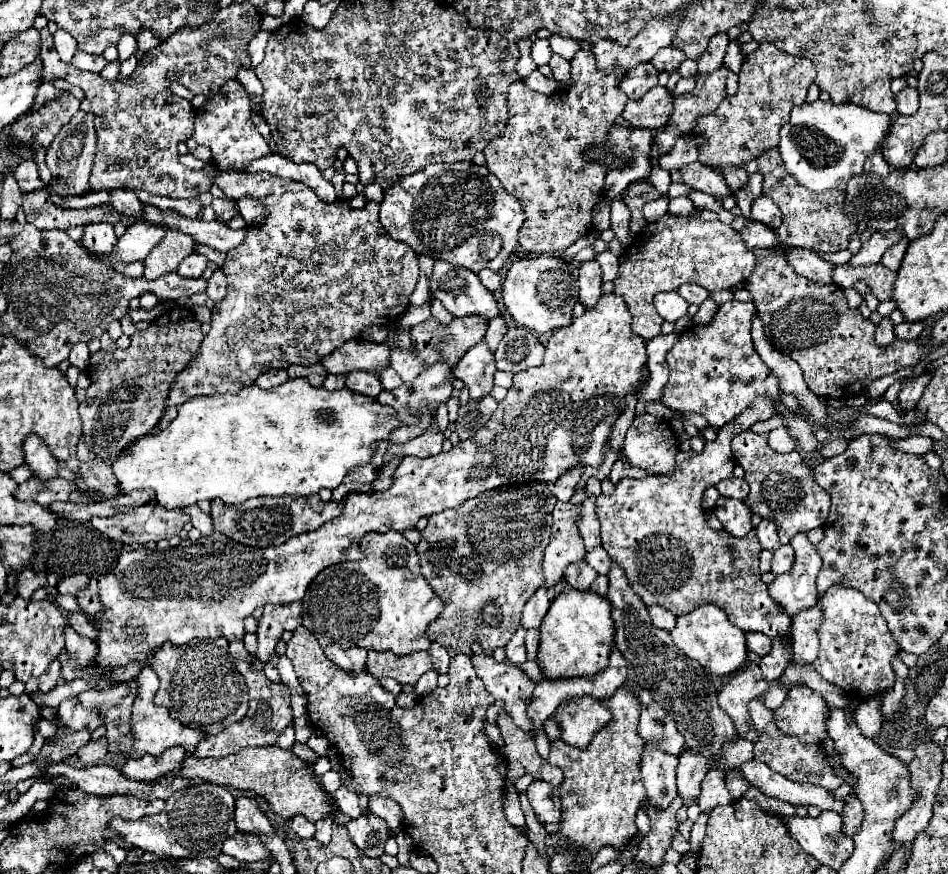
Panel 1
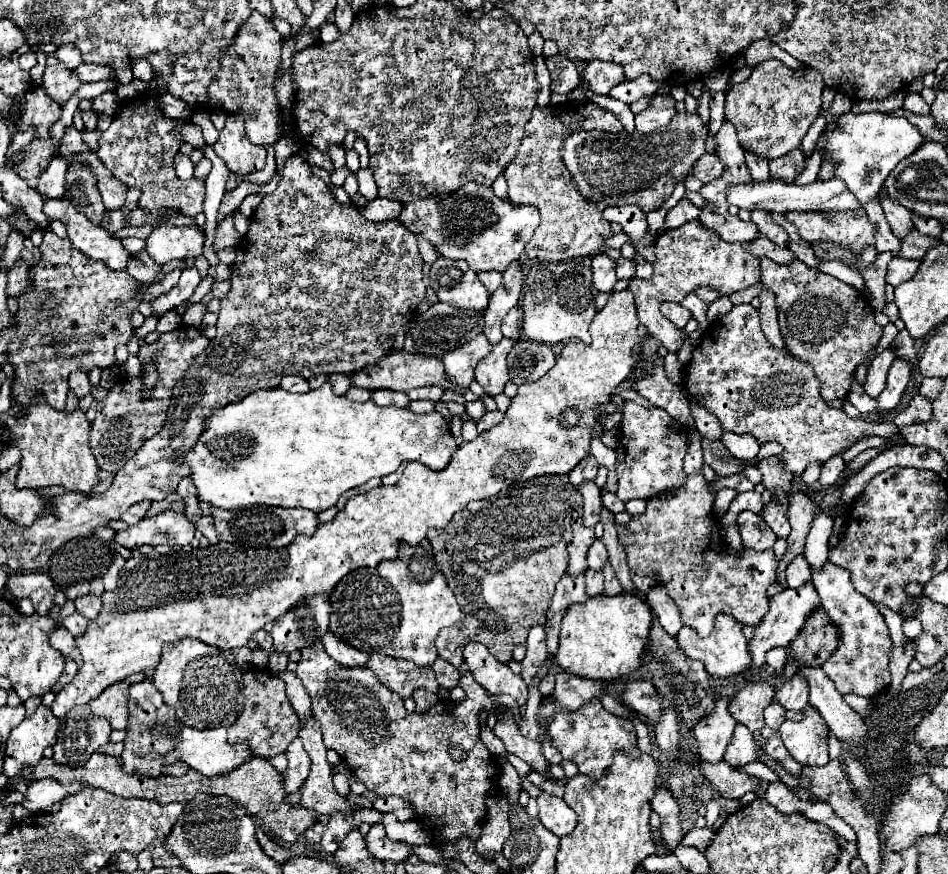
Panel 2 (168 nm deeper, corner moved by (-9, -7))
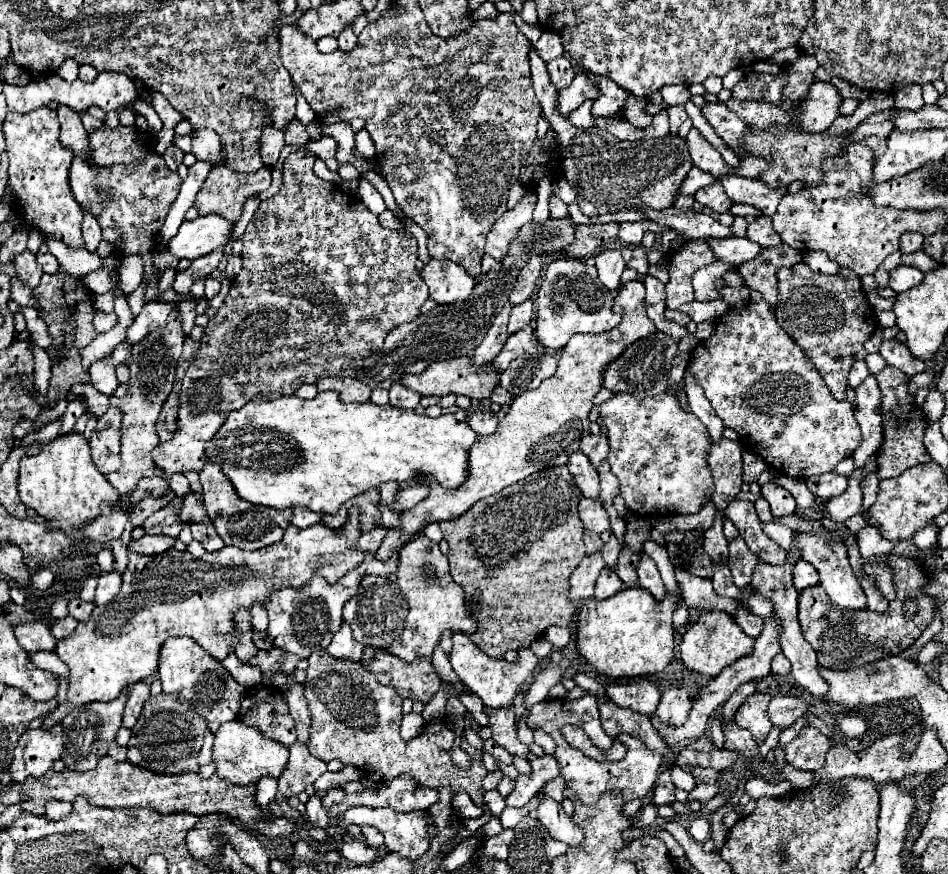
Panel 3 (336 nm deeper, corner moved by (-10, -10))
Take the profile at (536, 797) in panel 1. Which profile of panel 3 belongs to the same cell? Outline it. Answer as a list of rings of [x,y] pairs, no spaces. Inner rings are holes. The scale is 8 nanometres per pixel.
[[[546,798],[540,802],[538,820],[550,832],[552,838],[556,838],[568,846],[578,846],[584,840],[580,828],[572,822],[570,816],[566,816],[562,804],[554,802],[552,798]]]

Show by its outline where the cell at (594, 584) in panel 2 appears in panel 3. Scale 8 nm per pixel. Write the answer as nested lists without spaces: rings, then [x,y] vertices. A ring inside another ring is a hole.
[[[606,566],[600,576],[598,576],[598,582],[596,582],[596,590],[594,590],[594,596],[598,600],[606,600],[610,596],[614,596],[616,592],[620,592],[624,588],[624,582]]]

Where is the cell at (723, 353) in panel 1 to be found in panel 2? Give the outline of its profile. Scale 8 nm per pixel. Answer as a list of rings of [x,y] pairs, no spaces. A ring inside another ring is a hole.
[[[737,305],[705,331],[703,339],[693,351],[691,361],[685,365],[683,389],[691,397],[691,403],[705,407],[711,415],[715,415],[725,431],[749,433],[759,443],[767,441],[781,443],[785,447],[785,451],[781,453],[785,469],[795,475],[801,475],[811,461],[825,463],[829,457],[851,447],[861,435],[876,435],[890,439],[899,433],[899,428],[892,422],[889,424],[851,419],[841,409],[827,407],[827,403],[819,397],[819,383],[811,371],[813,369],[807,363],[799,361],[789,351],[775,351],[769,345],[759,327],[757,309],[753,309],[751,305]]]

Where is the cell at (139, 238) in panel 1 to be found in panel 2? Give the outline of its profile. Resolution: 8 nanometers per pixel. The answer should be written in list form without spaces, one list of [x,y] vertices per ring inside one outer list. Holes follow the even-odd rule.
[[[155,227],[147,237],[145,251],[155,263],[169,263],[171,259],[193,259],[203,251],[203,231],[197,227]]]

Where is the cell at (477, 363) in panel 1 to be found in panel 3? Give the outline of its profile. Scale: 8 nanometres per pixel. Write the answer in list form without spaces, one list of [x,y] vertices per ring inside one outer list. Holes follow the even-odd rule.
[[[524,326],[524,330],[508,336],[502,352],[492,360],[492,366],[494,366],[498,372],[502,372],[502,370],[508,368],[508,364],[510,364],[514,358],[518,358],[518,356],[522,356],[522,354],[526,354],[526,352],[530,352],[530,350],[538,350],[538,340],[536,340],[536,336],[534,336],[532,326]]]

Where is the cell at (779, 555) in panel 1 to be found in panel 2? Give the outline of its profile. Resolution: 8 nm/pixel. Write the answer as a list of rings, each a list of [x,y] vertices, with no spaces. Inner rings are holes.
[[[803,555],[795,557],[787,569],[785,569],[785,579],[787,579],[787,585],[789,587],[799,587],[799,585],[805,585],[807,581],[811,581],[811,569],[809,569],[809,563],[805,561]]]

